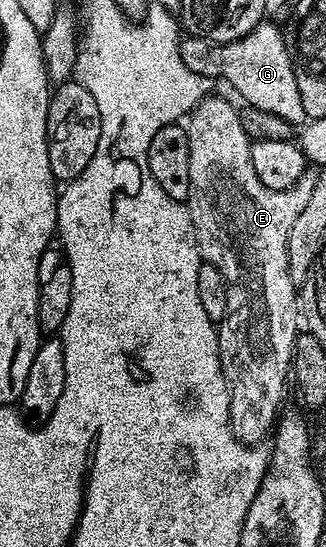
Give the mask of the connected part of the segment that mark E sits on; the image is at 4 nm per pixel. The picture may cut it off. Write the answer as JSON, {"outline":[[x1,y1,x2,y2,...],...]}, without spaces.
{"outline":[[208,94,204,96,198,106,190,112,189,119,185,124,187,137,189,138,189,194,185,203,187,209,191,212,191,221,196,230,195,237,199,243,200,257,206,263,217,266,217,270,221,270,221,274,227,283,229,306,227,307,225,318,218,325,217,331,219,333,219,357,221,358,221,366,223,367,223,373,227,379,227,389,229,390,231,429,236,438,243,444,259,446,264,443,263,439,266,436,268,439,269,433,276,427,277,421,280,419,281,411,279,412,279,407,283,404,283,387,286,384,288,387,289,384,293,346,295,345,296,336,301,331,301,300,297,295,297,285,289,278,289,254,287,251,289,250,289,226,293,226,293,222,297,219,298,214,303,211,306,202,309,201,310,194,307,190,302,190,302,192,299,192,300,190,289,192,269,190,269,186,265,186,265,182,261,182,261,178,257,178,257,170,253,170,253,162,251,161,252,140,245,134,245,130,241,130,239,108,215,95]]}

